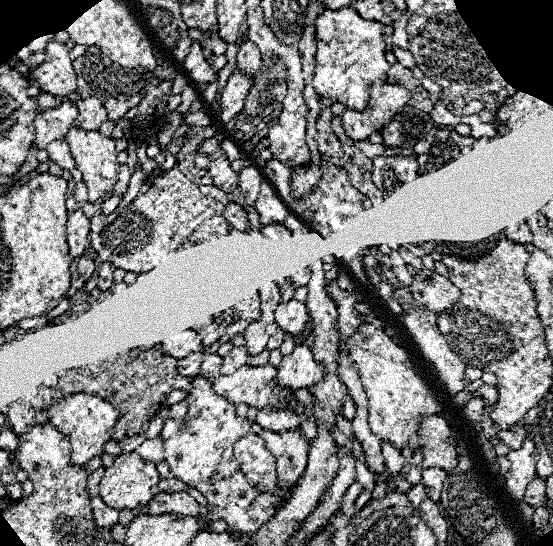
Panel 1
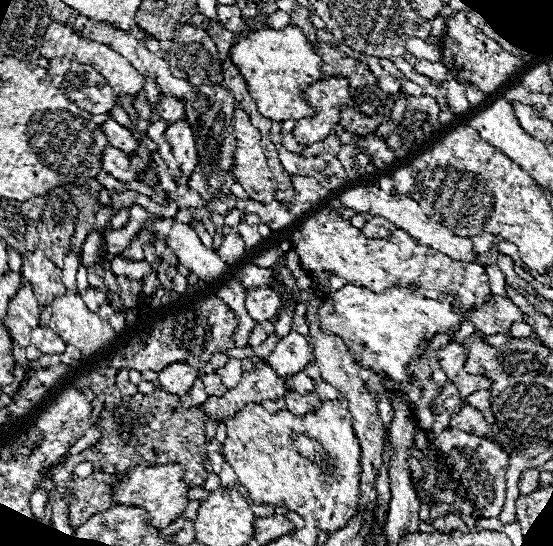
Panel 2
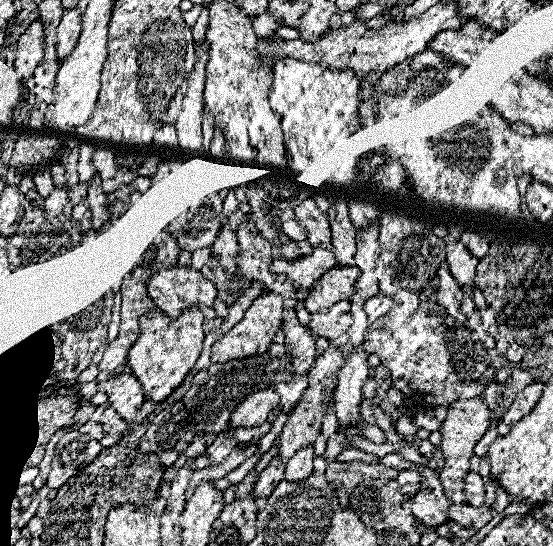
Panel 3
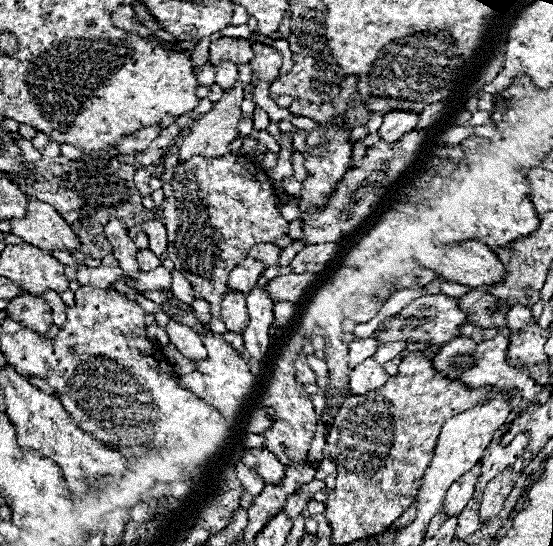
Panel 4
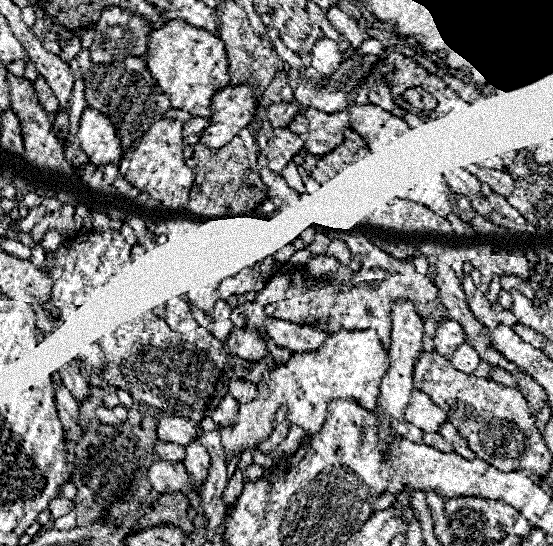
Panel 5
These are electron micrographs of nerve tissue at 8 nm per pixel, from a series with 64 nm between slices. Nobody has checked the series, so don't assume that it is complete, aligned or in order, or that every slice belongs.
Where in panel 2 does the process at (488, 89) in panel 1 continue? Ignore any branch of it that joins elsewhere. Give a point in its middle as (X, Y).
(363, 9)

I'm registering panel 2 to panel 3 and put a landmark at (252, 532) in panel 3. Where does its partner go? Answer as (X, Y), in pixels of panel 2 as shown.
(70, 102)

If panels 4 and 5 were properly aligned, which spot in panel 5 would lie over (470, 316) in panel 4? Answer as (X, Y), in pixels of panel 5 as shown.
(284, 127)

